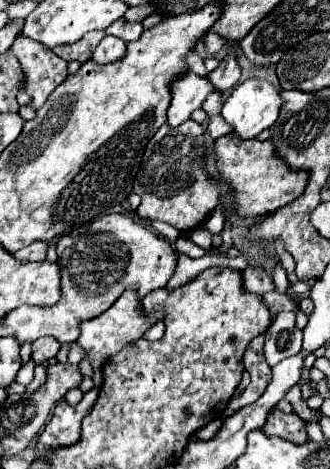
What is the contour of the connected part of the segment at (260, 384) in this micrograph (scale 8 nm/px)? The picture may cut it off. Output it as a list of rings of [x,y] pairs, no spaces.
[[[261,334],[247,346],[243,362],[245,362],[245,368],[247,368],[247,372],[251,376],[251,384],[245,388],[243,394],[239,394],[237,398],[233,398],[229,402],[229,406],[225,408],[225,416],[231,416],[233,412],[241,410],[247,404],[253,404],[257,398],[261,398],[265,388],[269,386],[271,366],[267,364],[265,354],[263,354],[263,342],[265,342],[265,336]]]

